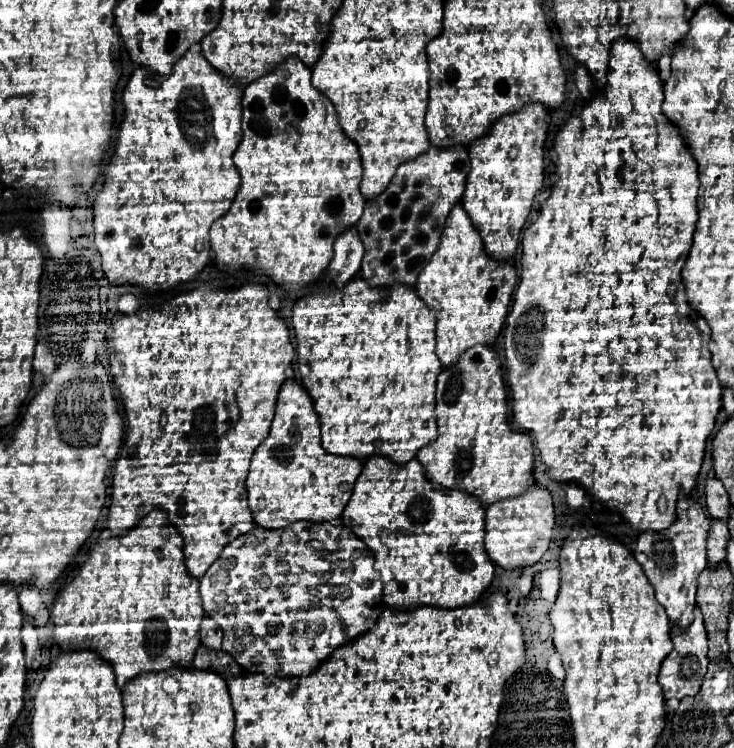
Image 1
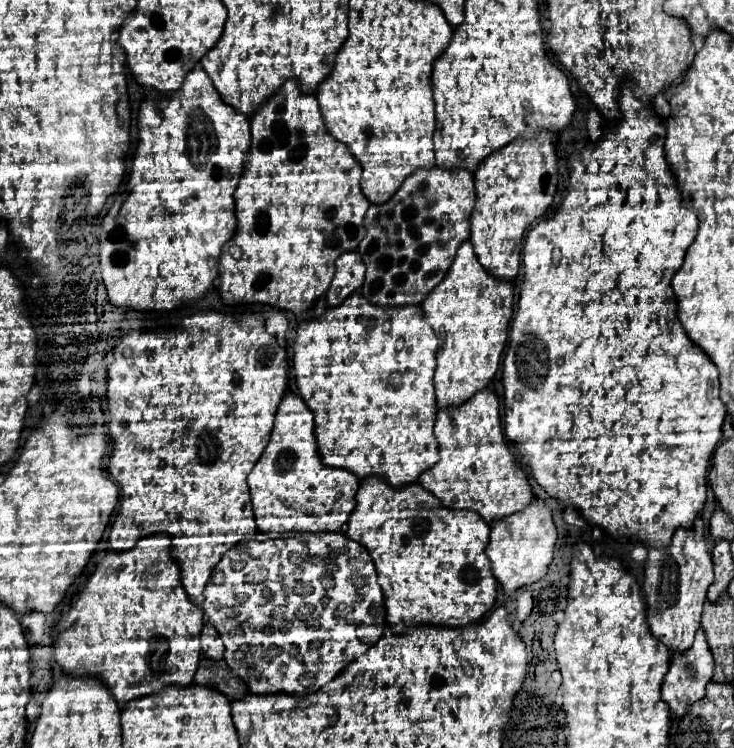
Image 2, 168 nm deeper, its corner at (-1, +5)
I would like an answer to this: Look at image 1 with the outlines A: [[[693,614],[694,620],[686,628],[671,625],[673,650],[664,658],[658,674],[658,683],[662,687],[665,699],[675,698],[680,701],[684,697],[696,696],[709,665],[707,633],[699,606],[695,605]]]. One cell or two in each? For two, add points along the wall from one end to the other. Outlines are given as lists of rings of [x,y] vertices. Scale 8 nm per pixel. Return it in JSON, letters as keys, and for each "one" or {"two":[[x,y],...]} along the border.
{"A":"one"}

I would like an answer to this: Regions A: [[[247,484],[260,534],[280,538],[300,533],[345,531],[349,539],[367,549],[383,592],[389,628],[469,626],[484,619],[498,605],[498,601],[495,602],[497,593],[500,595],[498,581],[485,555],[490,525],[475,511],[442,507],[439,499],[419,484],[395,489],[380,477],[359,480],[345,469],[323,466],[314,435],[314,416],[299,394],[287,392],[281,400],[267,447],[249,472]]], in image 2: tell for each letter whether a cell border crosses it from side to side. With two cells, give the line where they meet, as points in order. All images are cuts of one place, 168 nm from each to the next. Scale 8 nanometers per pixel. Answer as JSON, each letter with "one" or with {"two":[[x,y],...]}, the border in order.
{"A":{"two":[[360,480],[355,494],[355,504],[344,526],[345,530]]}}

